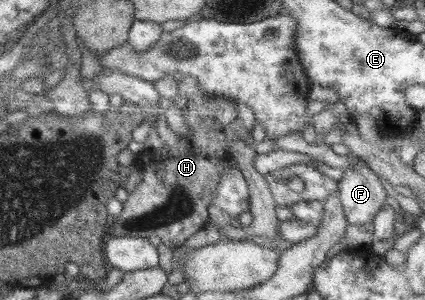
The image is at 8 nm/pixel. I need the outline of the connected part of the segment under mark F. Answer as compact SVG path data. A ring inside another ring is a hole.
M352 157L351 170L335 174L338 199L342 213L351 225L364 225L386 204L386 192L378 176L368 165Z

